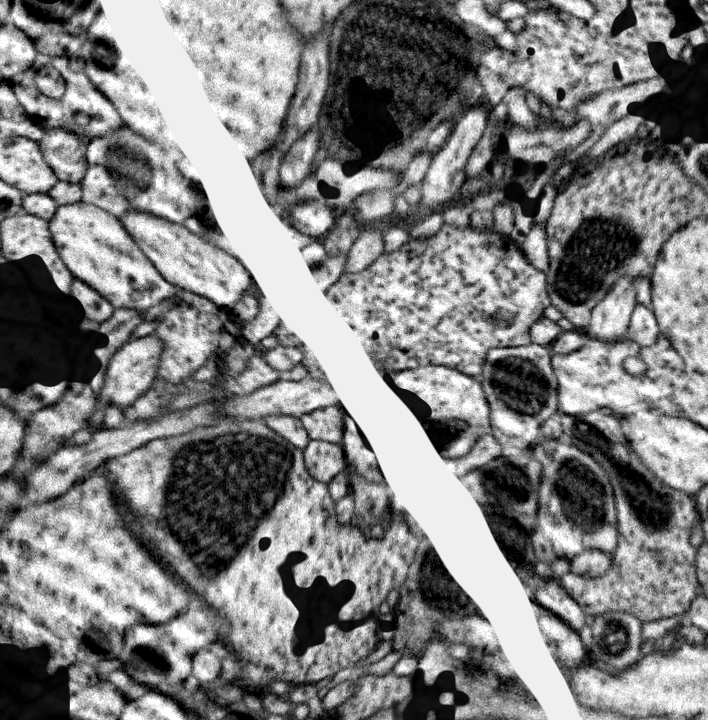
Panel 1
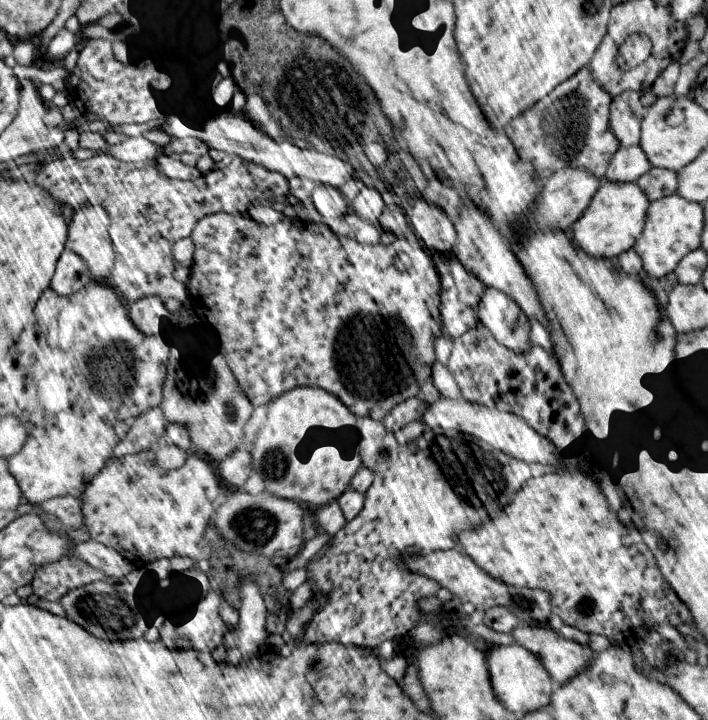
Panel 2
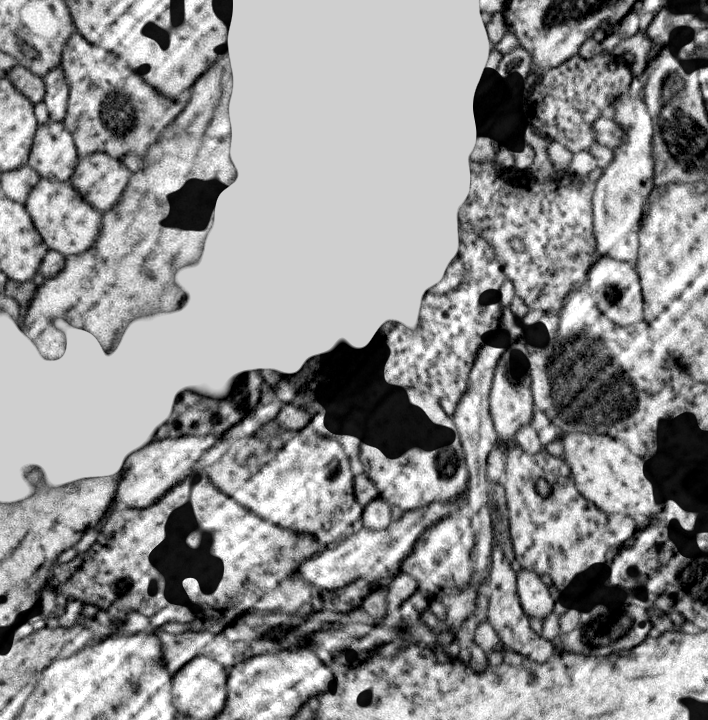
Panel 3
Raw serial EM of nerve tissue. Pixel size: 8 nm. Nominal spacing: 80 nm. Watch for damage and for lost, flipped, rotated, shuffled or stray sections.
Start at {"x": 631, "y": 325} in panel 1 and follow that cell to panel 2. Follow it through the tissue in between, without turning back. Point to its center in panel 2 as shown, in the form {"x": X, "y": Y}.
{"x": 71, "y": 274}

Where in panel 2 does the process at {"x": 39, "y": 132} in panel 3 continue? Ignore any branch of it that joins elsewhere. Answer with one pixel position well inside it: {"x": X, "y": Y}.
{"x": 630, "y": 163}

